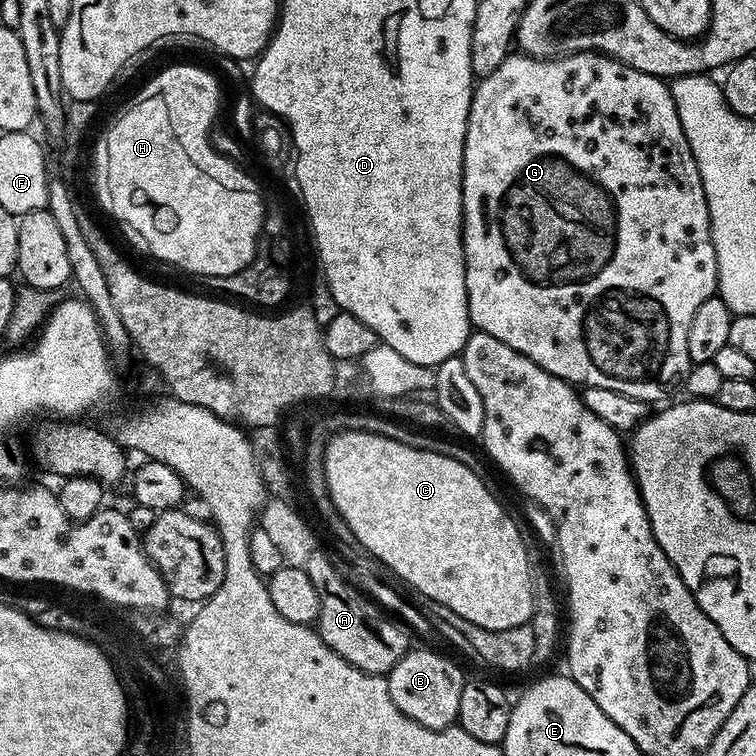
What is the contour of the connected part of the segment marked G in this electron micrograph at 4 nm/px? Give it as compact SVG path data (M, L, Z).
M575 52L569 56L555 58L541 58L523 54L510 54L494 70L494 74L483 77L475 85L472 94L472 105L468 111L468 129L464 135L464 185L462 186L462 202L464 214L462 217L462 231L464 233L464 273L466 274L466 298L468 299L468 319L473 329L490 334L498 338L498 342L506 342L518 354L530 358L542 370L554 374L558 378L568 381L573 386L602 386L606 390L614 390L618 394L626 394L630 398L638 398L645 402L660 400L668 396L676 387L685 383L686 377L693 367L688 357L686 338L690 330L690 321L694 319L694 310L706 302L706 298L717 295L718 281L716 279L716 251L712 241L712 219L708 213L708 199L704 193L704 183L696 165L694 154L690 150L690 142L682 130L682 122L678 118L678 110L674 106L672 89L659 76L651 76L642 70L634 70L634 66L626 66L613 56L603 56L600 52Z

